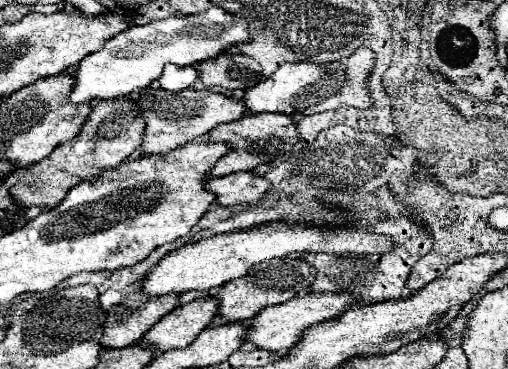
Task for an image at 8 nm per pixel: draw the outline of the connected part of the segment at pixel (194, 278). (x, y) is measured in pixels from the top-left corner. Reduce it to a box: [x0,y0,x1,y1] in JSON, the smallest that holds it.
[140,222,394,298]

